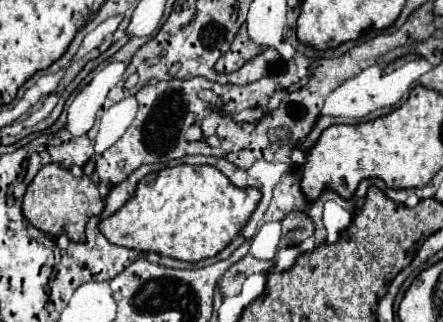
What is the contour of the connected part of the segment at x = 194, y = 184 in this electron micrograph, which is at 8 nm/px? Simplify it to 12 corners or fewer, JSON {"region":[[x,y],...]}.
{"region":[[213,166],[139,180],[99,230],[199,262],[241,232],[259,190]]}

